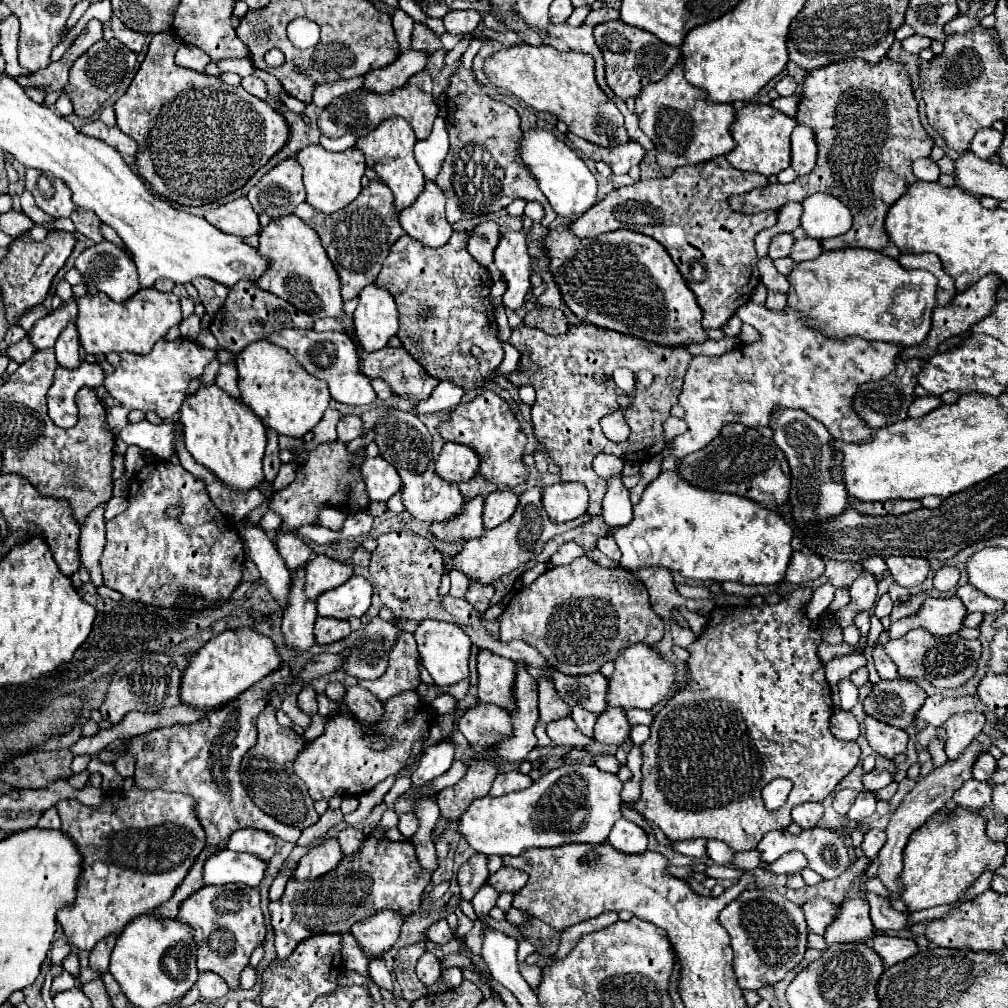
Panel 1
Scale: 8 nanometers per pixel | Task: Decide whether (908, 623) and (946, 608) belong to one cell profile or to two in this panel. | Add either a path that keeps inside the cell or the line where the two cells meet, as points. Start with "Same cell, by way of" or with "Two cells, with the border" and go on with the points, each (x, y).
Same cell, by way of (927, 616)

